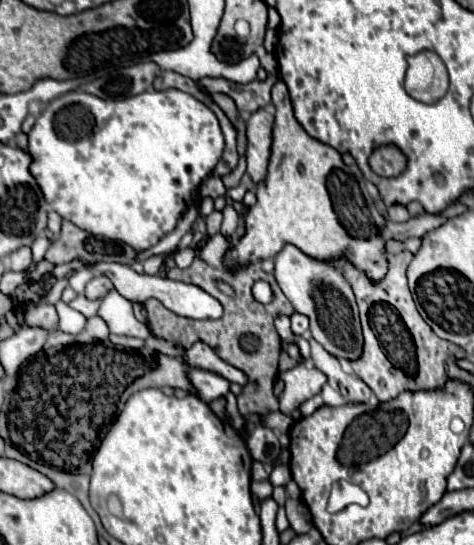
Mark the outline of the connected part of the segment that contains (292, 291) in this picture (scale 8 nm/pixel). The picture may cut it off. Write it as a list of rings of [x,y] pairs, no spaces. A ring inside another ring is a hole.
[[[288,244],[280,252],[280,256],[274,258],[274,262],[276,262],[274,276],[282,292],[292,302],[296,312],[310,318],[312,338],[322,342],[322,346],[332,356],[344,356],[346,360],[358,360],[362,356],[364,338],[362,338],[358,306],[354,300],[352,288],[342,278],[346,262],[344,260],[338,260],[336,264],[318,262],[318,260],[312,260],[310,256],[304,256],[304,252],[300,252],[292,244]],[[340,332],[342,332],[342,342],[340,342]]]

